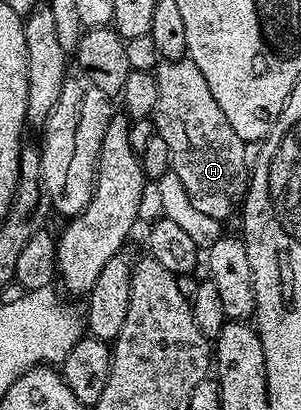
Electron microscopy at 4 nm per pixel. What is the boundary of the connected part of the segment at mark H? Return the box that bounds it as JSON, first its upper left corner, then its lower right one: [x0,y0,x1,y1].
[153,58,252,222]

